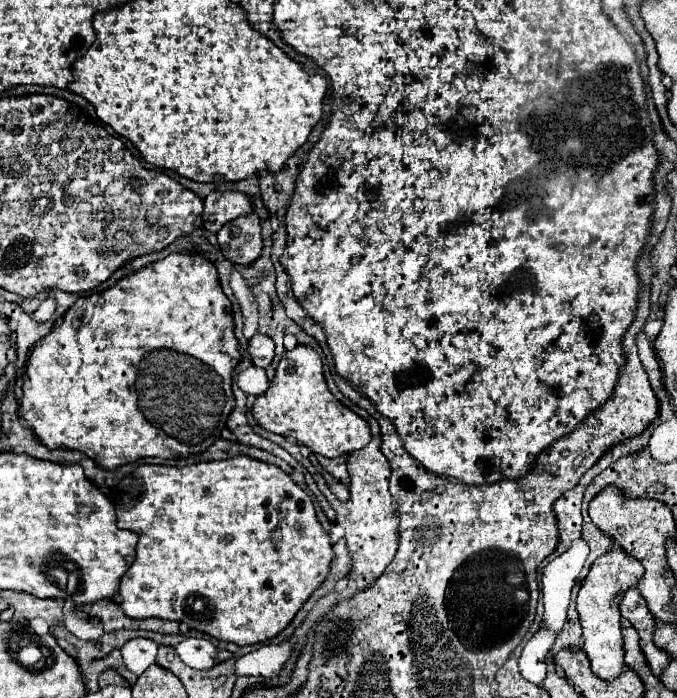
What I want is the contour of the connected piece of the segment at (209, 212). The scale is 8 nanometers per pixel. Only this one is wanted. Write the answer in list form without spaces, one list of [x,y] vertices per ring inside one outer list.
[[[210,192],[204,198],[204,228],[208,232],[218,232],[226,222],[246,216],[252,212],[250,198],[242,192]]]

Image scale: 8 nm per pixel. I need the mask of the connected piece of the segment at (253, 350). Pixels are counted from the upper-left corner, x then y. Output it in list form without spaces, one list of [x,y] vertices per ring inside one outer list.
[[[258,332],[258,334],[254,334],[254,336],[250,338],[248,352],[250,352],[250,356],[252,356],[254,366],[266,368],[266,366],[272,362],[272,358],[274,358],[274,342],[270,340],[270,336]]]

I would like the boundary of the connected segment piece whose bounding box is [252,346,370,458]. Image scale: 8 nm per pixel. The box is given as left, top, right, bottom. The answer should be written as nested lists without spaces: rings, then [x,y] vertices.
[[[296,346],[282,356],[270,388],[254,400],[252,416],[262,428],[290,436],[300,446],[308,446],[314,454],[326,458],[352,454],[370,442],[368,422],[334,398],[322,374],[322,360],[310,346]]]

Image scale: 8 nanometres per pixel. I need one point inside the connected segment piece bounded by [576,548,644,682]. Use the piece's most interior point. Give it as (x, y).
(612, 575)

